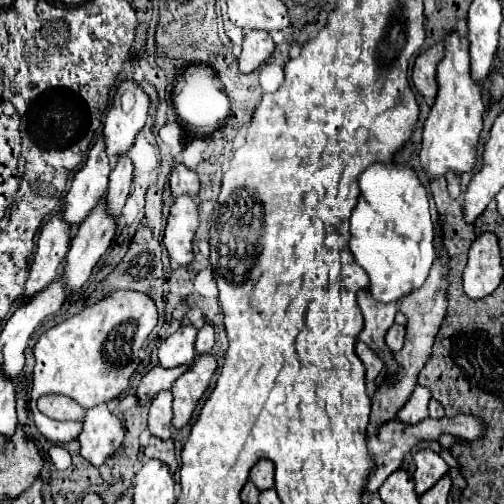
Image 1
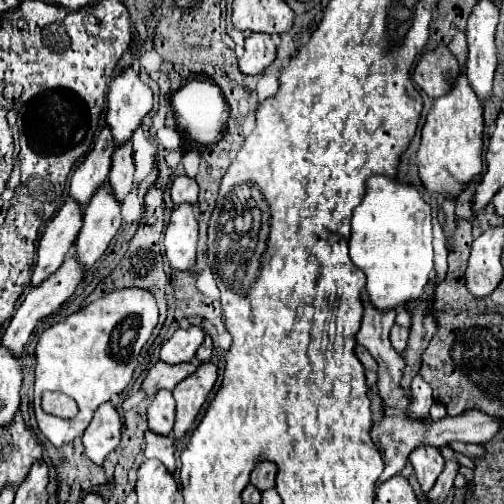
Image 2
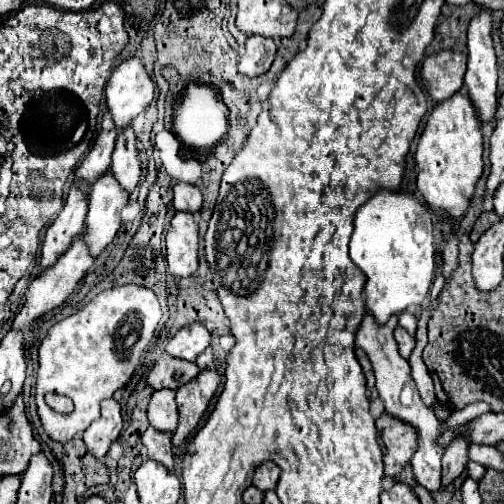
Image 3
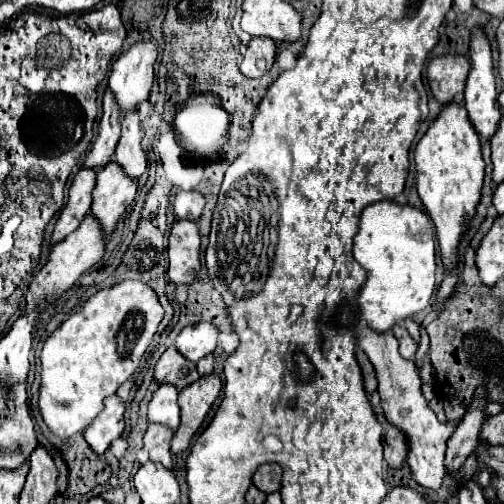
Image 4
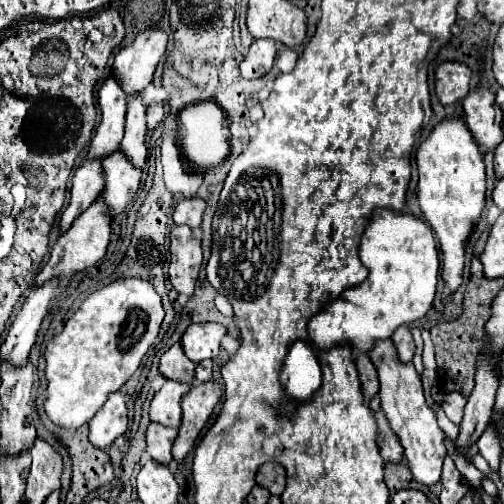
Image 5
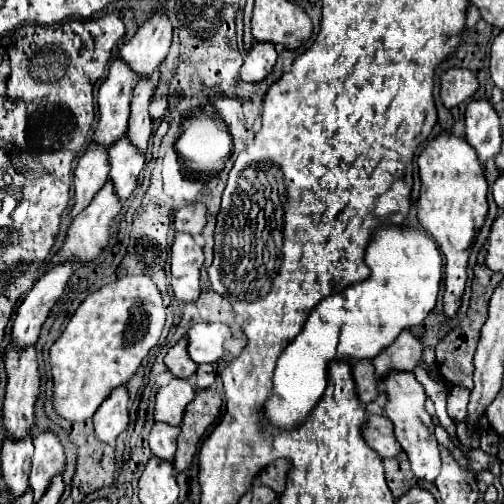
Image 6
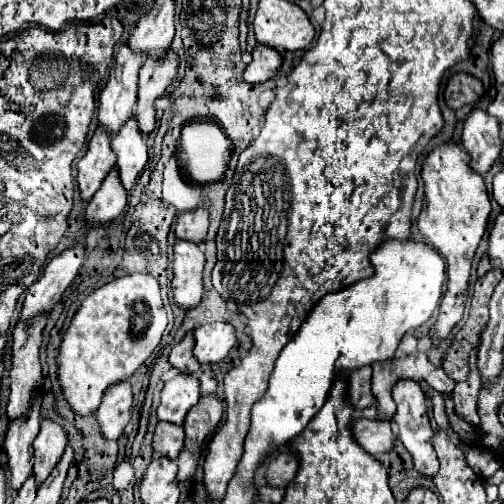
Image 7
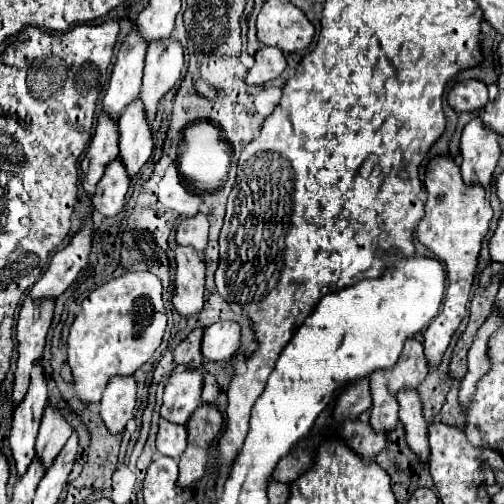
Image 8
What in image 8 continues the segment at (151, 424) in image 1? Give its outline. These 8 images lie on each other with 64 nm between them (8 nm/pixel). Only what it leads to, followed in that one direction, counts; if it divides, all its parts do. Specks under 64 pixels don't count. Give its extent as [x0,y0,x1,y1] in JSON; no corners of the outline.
[160,370,202,424]

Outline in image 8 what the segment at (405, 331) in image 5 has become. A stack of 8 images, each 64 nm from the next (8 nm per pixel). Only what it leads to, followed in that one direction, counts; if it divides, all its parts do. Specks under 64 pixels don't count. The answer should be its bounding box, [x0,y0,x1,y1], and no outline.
[370,338,428,432]

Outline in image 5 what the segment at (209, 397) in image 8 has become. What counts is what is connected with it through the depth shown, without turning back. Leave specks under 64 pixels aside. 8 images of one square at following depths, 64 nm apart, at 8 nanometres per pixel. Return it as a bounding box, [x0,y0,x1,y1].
[196,360,212,382]

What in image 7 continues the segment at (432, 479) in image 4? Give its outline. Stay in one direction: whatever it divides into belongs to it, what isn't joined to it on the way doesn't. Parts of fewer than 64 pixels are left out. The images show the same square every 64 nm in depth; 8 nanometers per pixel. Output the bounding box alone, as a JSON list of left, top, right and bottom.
[392,380,438,478]

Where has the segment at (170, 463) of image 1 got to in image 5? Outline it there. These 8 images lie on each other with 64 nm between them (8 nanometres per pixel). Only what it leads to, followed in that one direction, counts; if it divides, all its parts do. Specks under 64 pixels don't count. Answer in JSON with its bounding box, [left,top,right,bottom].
[146,424,176,464]

